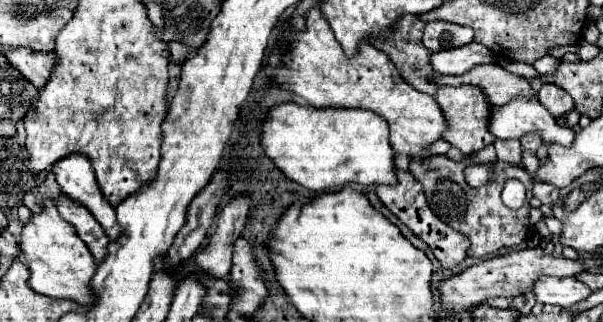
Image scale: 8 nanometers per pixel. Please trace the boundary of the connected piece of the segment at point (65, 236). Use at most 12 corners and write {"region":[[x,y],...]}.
{"region":[[51,200],[19,246],[35,292],[91,306],[95,258]]}

